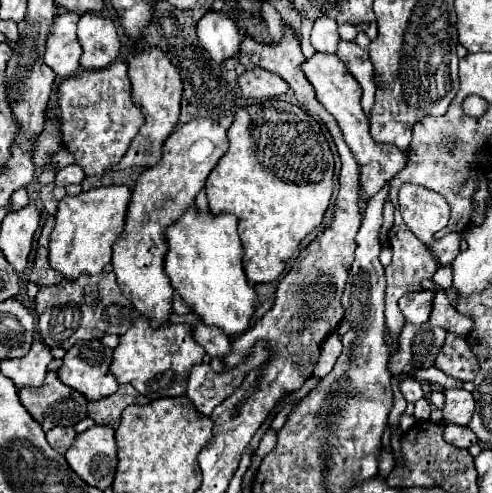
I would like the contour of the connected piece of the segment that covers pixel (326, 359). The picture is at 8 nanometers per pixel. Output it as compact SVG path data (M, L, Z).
M332 332L332 334L326 338L326 342L322 344L322 352L320 352L320 358L318 358L318 362L316 362L314 376L318 376L318 378L326 376L326 374L332 370L332 366L334 366L336 358L340 356L340 352L342 352L340 334L338 334L338 332Z

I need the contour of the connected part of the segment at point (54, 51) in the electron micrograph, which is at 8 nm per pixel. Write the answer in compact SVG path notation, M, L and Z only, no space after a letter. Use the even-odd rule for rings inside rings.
M62 12L56 16L46 42L44 62L60 76L70 78L80 68L82 46L76 38L76 24L80 16L72 12Z

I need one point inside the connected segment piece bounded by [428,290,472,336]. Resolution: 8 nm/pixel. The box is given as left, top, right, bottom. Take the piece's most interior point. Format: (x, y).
(443, 314)

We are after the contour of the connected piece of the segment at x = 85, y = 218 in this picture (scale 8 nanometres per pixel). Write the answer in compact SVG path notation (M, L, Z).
M114 184L114 186L100 186L90 188L88 192L80 192L78 196L64 196L58 202L58 214L56 214L56 226L50 236L50 266L64 274L64 278L78 278L82 272L98 274L104 270L104 266L112 258L112 246L120 238L124 224L126 224L126 210L132 196L132 188L126 184Z

